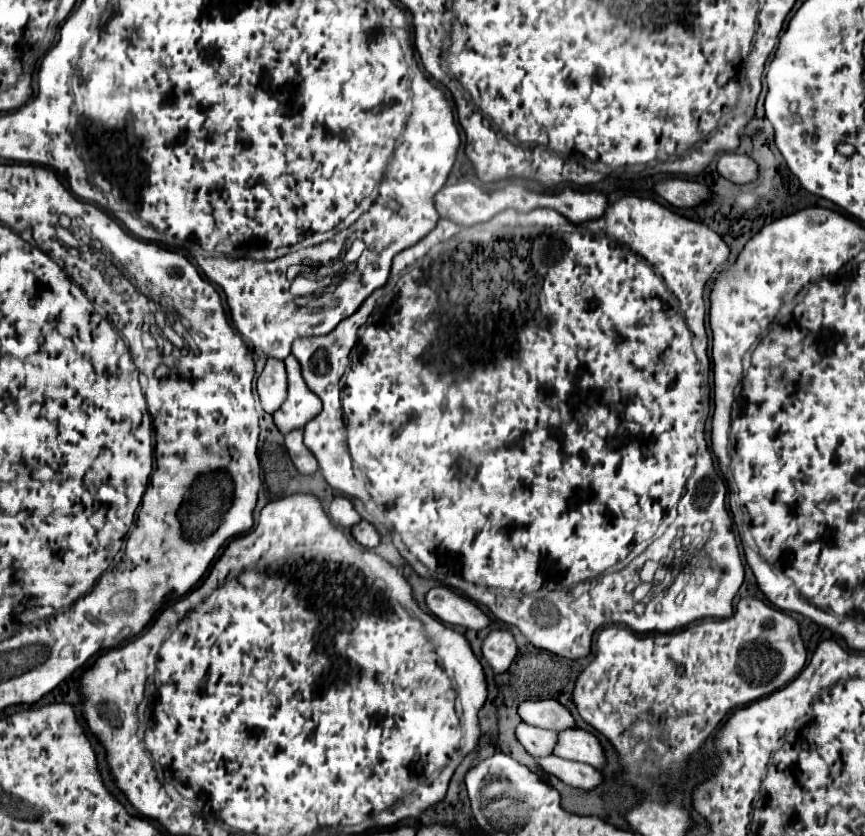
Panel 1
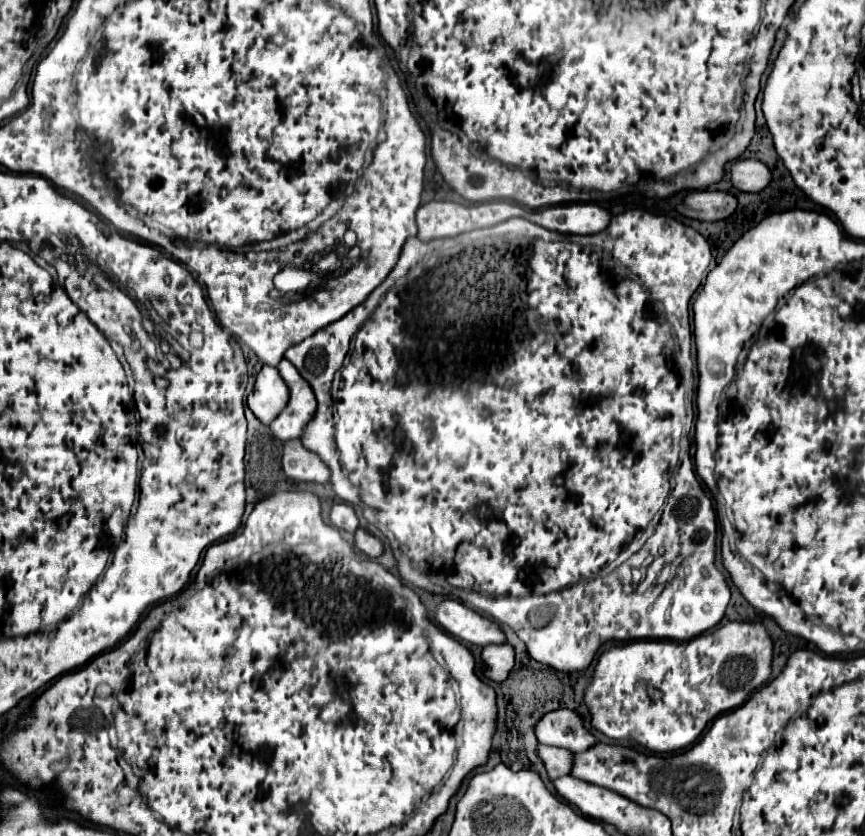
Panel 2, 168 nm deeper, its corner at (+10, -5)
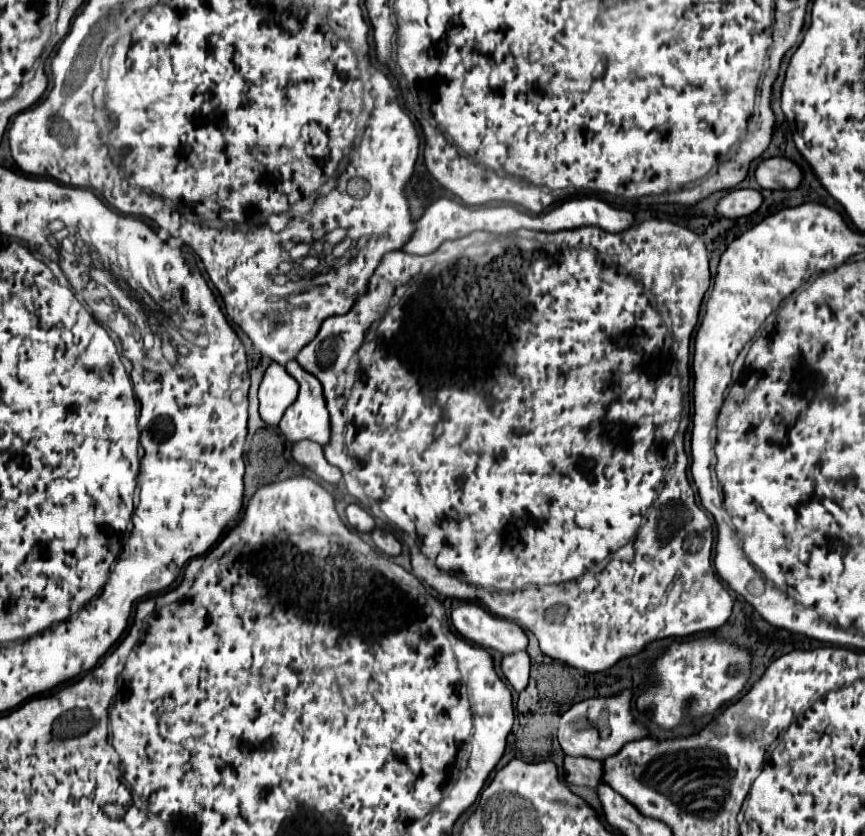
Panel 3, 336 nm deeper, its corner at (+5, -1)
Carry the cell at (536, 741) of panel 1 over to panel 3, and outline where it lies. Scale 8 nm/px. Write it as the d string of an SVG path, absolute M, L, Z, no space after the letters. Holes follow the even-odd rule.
M565 757L565 779L571 785L585 785L597 789L603 785L601 781L601 761L593 761L587 757Z

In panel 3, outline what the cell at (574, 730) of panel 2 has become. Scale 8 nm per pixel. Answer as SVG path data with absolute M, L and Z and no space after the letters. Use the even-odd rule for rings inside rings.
M621 691L613 697L593 697L585 699L577 705L573 705L567 713L563 713L557 739L565 751L565 755L571 757L593 757L593 759L605 759L611 757L613 753L619 753L623 745L629 741L637 741L649 735L649 729L635 721L631 713L631 701L633 701L633 691Z

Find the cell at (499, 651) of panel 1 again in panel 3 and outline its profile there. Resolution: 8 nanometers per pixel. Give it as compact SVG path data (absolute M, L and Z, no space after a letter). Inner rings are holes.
M515 653L515 655L503 657L501 669L503 669L505 679L511 683L511 687L515 691L523 691L527 687L527 683L529 683L529 669L531 669L527 653Z

